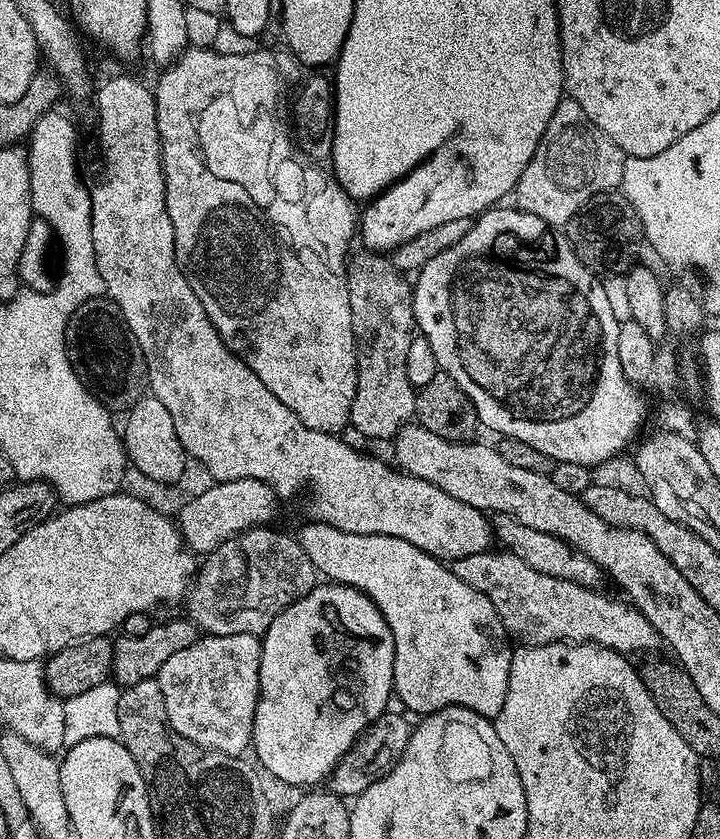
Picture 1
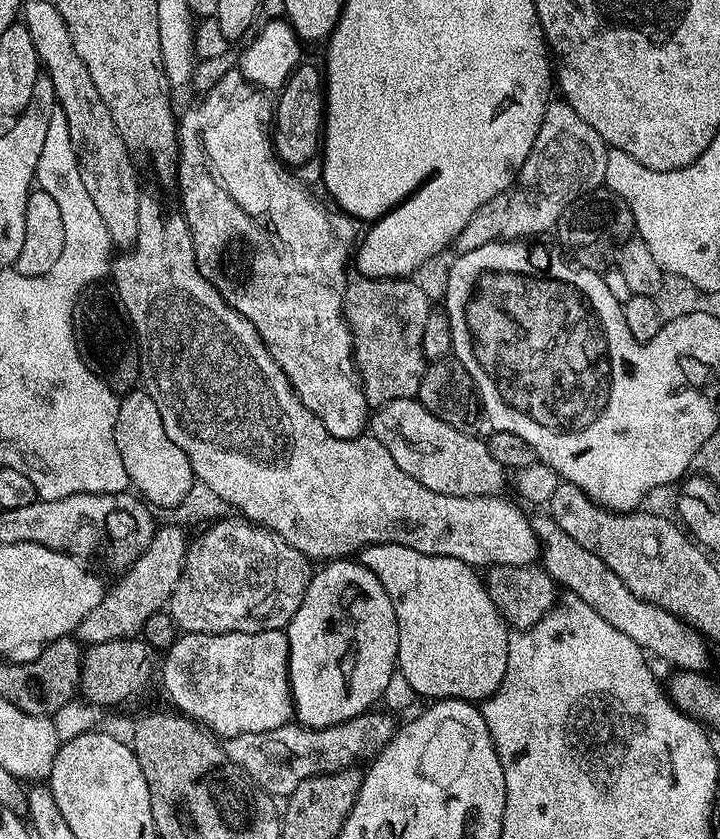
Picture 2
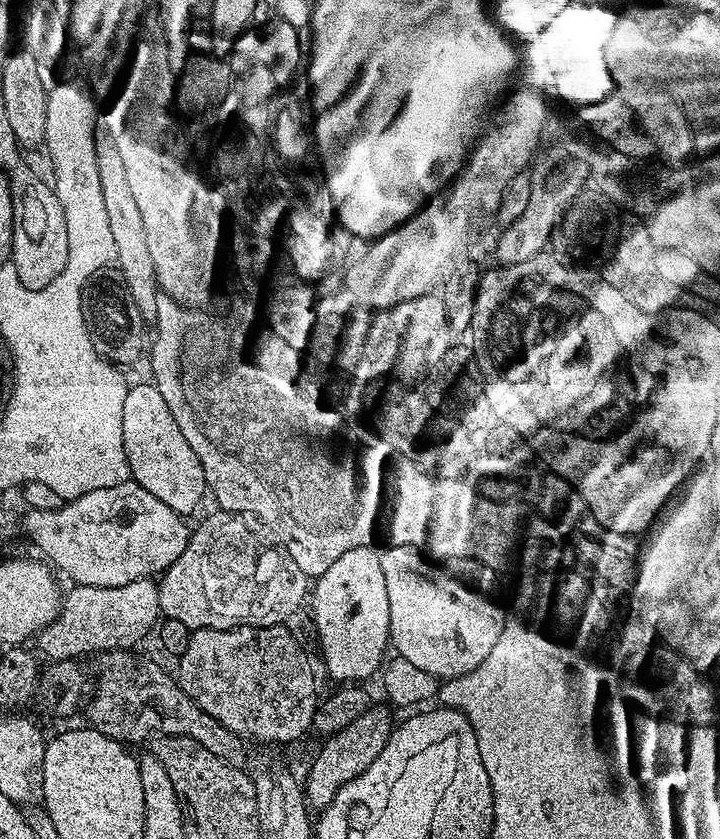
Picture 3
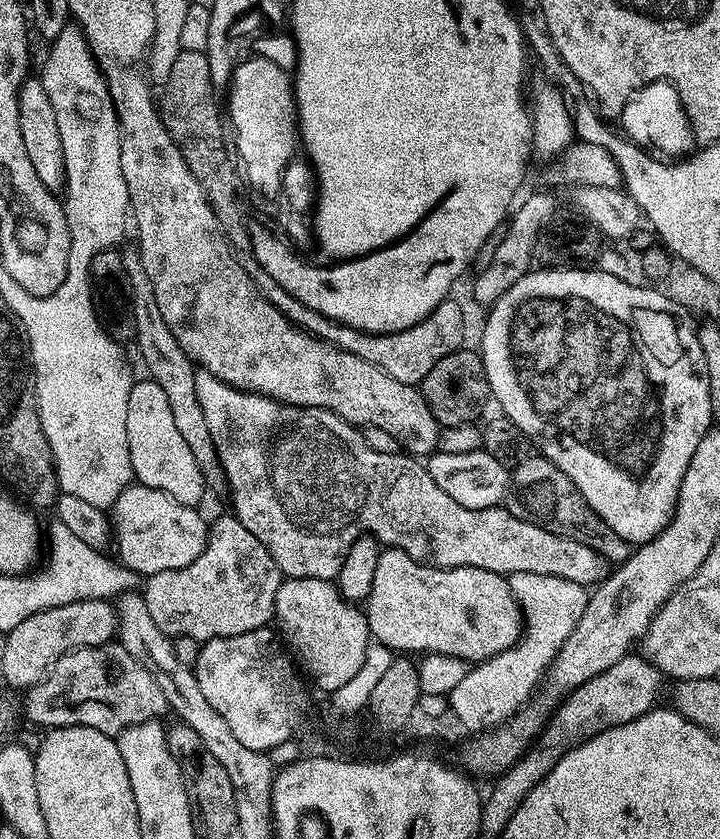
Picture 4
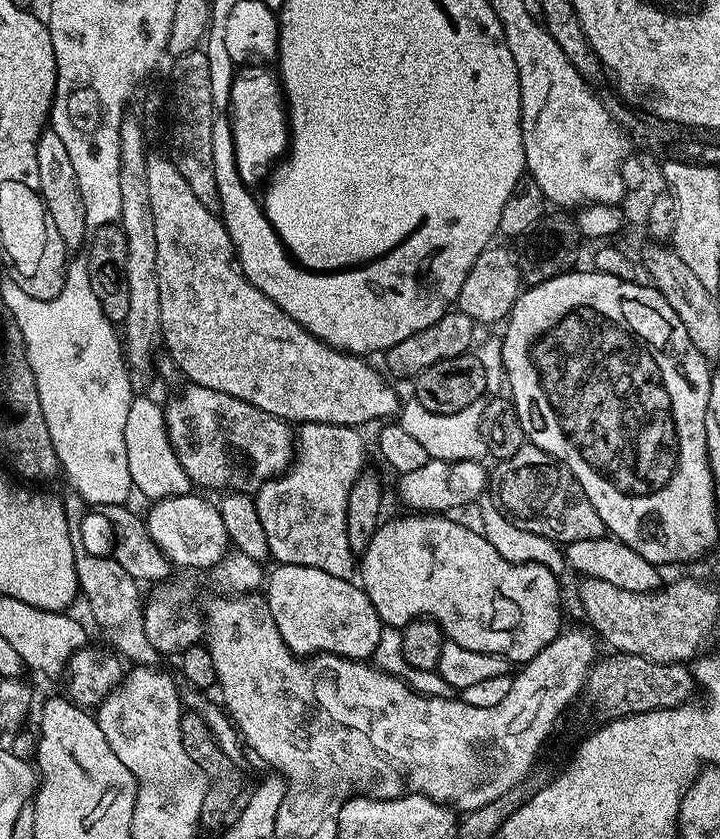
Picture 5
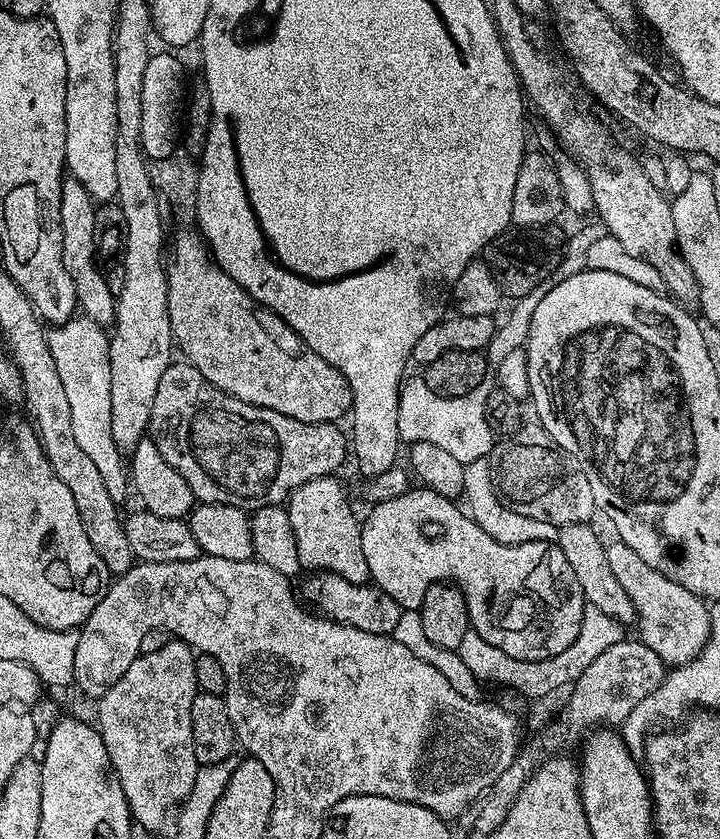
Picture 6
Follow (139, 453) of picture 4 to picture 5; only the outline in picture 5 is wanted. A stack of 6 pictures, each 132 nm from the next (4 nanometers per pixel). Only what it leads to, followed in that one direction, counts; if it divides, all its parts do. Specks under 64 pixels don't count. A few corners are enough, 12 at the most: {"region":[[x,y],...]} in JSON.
{"region":[[133,395],[126,414],[132,487],[148,502],[186,496],[192,479],[164,408]]}

